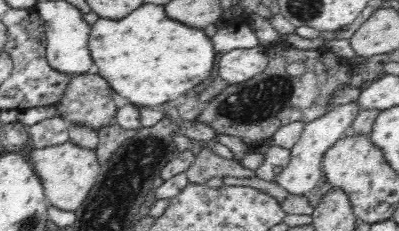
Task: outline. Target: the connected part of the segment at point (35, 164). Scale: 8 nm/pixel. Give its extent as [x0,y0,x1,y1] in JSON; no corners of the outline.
[24,141,102,212]

